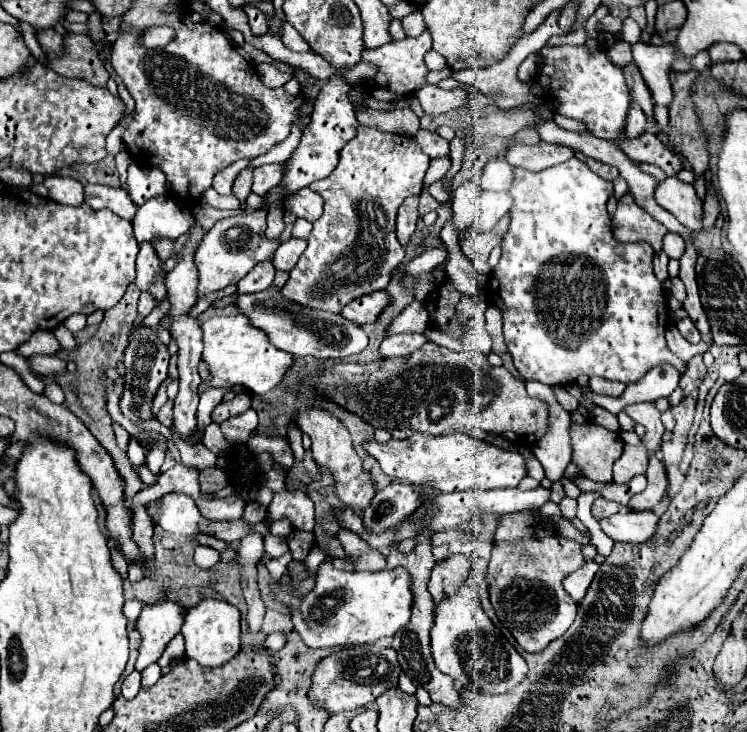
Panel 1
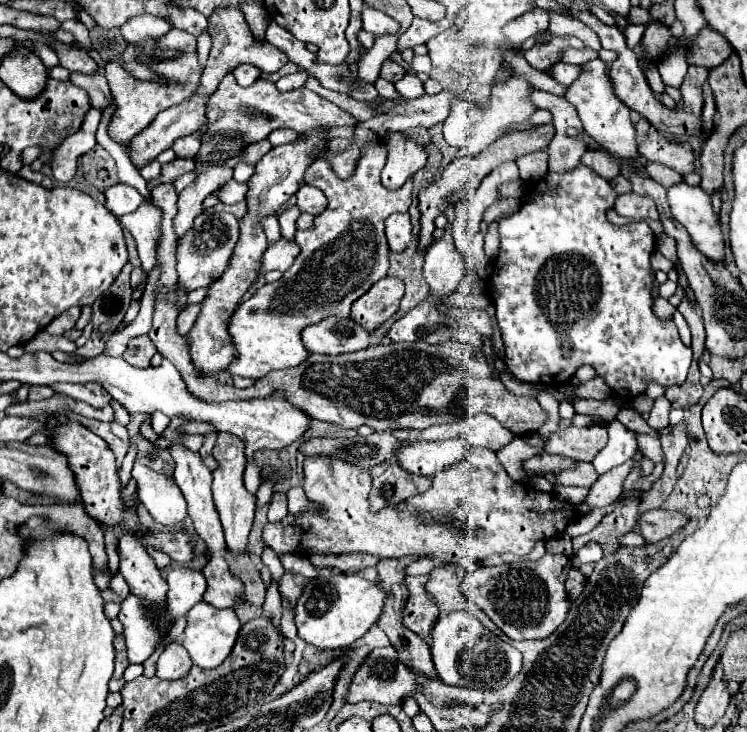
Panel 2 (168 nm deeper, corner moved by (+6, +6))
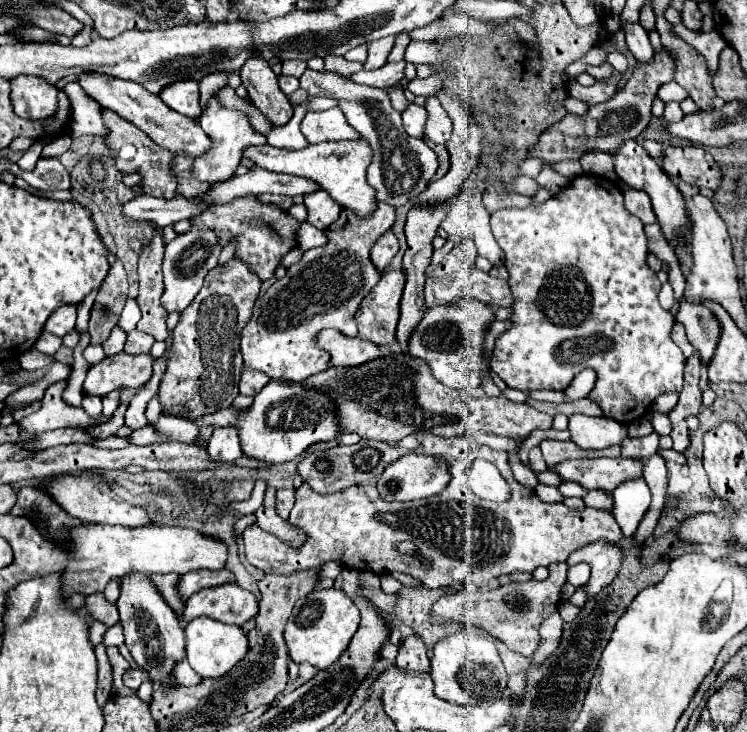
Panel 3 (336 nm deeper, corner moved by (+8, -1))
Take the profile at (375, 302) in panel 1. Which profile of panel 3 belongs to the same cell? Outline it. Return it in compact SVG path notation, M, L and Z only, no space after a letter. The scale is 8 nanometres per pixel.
M399 270L383 272L381 280L363 298L357 310L359 338L385 346L395 340L395 328L399 320L399 300L403 292L405 276Z

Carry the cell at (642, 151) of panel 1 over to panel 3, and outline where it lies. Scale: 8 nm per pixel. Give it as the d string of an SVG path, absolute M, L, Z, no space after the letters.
M669 146L661 158L661 168L671 180L683 180L693 186L707 186L717 190L721 172L713 156L701 146Z

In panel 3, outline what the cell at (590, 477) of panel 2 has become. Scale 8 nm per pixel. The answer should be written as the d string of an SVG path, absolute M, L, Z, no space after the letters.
M587 490L587 494L583 496L583 502L587 506L593 506L593 508L607 508L607 510L613 508L611 494L609 492L601 492L601 490Z

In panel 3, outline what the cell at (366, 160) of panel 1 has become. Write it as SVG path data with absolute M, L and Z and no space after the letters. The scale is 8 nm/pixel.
M377 202L375 212L369 216L355 216L355 212L349 212L349 208L341 210L341 216L331 224L331 228L325 230L327 244L321 248L311 248L303 252L303 258L287 268L287 274L277 280L261 298L255 302L253 316L249 324L241 332L241 354L243 362L249 370L265 372L273 380L291 380L301 382L311 374L317 374L329 366L329 354L315 344L315 334L323 328L337 328L345 336L357 336L357 324L353 320L361 300L367 296L367 292L381 280L381 272L373 268L373 262L369 260L369 252L375 244L375 240L387 232L395 222L395 208L389 208L387 204Z

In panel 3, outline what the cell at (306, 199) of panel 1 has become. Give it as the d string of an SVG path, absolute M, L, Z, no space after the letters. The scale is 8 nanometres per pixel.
M325 190L303 196L303 204L307 206L307 212L309 212L307 222L321 230L329 228L339 218L339 212L341 212L341 206Z

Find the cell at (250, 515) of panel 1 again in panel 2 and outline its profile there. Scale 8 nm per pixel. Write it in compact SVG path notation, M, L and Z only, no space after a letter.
M217 433L213 457L219 465L213 471L213 483L211 483L213 503L215 503L215 509L217 509L219 519L221 519L221 527L223 527L223 533L225 533L227 547L233 553L241 553L247 547L247 537L249 537L249 531L251 531L253 515L255 515L255 495L251 495L243 485L243 471L245 471L245 465L247 465L245 445L239 437L235 437L231 433Z

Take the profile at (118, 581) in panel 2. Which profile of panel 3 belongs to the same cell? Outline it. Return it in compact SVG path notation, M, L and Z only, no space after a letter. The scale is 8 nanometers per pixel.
M91 594L91 596L87 596L87 608L89 608L89 612L91 612L97 620L105 622L107 626L113 626L113 624L119 622L117 604L109 602L109 600L105 598L105 594Z

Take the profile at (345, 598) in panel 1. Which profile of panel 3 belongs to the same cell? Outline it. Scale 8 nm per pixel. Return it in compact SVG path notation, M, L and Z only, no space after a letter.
M315 588L305 600L295 604L293 614L287 620L285 642L289 648L289 656L295 662L309 662L319 670L329 668L349 646L349 640L359 628L359 620L359 608L349 596L345 596L343 590Z

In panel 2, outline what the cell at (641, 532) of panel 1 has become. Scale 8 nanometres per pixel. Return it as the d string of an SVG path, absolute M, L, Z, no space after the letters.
M653 509L639 517L635 531L641 533L649 543L657 543L657 541L681 531L685 525L687 525L687 517L683 513Z

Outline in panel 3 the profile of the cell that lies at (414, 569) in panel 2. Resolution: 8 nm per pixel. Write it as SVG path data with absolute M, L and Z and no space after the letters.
M383 574L383 576L381 576L381 588L383 588L385 592L389 592L389 594L395 594L395 592L399 592L399 590L403 588L403 584L397 582L391 574Z

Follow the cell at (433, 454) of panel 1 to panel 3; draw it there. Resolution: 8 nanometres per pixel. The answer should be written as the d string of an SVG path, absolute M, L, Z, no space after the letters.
M595 458L595 460L565 460L553 468L553 474L571 480L591 490L615 490L621 482L641 476L641 460L627 458Z

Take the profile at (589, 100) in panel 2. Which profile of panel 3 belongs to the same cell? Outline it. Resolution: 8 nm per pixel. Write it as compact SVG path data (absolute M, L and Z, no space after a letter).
M627 140L623 142L623 146L613 154L613 162L615 162L615 172L617 176L629 184L631 188L639 188L643 192L649 194L651 198L651 204L653 204L653 210L657 214L657 220L663 228L663 234L665 238L671 242L673 238L681 236L685 238L683 230L689 226L689 220L687 220L687 212L685 212L685 202L683 202L683 196L681 192L677 190L677 186L671 182L671 178L661 170L661 166L657 164L655 158L651 158L643 146L639 146L635 140Z

